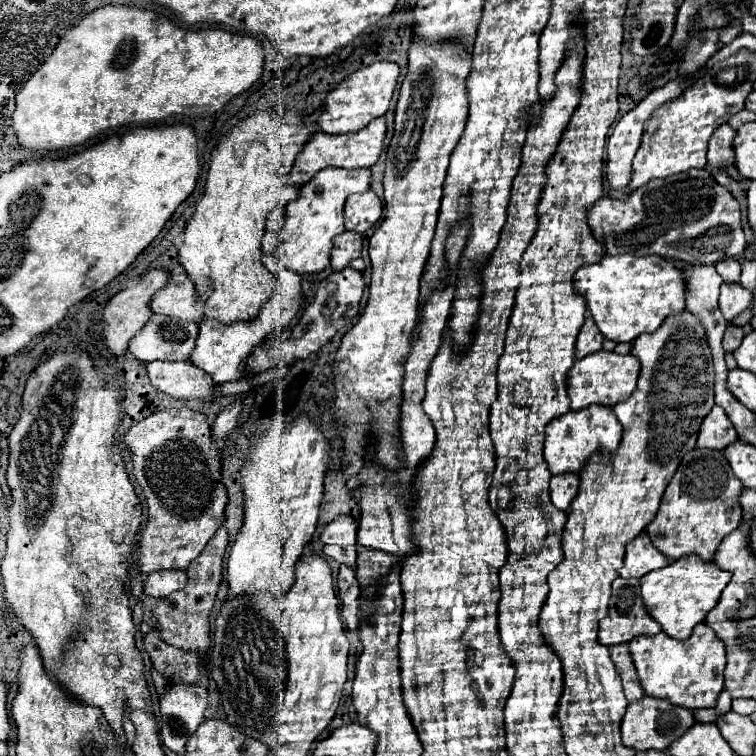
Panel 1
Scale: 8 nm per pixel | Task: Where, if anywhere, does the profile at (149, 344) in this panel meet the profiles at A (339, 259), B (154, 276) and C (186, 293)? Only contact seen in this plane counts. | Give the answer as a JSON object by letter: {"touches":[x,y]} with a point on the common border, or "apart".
{"A":"apart","B":{"touches":[138,331]},"C":{"touches":[177,317]}}

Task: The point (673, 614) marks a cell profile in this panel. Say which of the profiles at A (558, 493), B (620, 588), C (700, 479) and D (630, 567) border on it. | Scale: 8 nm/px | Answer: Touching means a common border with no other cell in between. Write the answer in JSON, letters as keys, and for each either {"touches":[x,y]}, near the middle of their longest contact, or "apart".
{"A":"apart","B":{"touches":[646,608]},"C":{"touches":[690,554]},"D":{"touches":[655,569]}}

